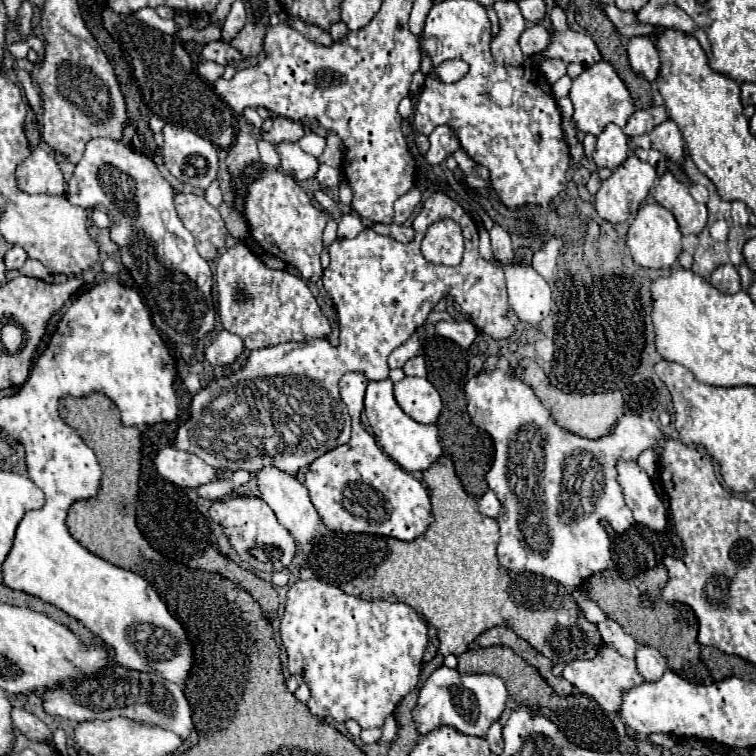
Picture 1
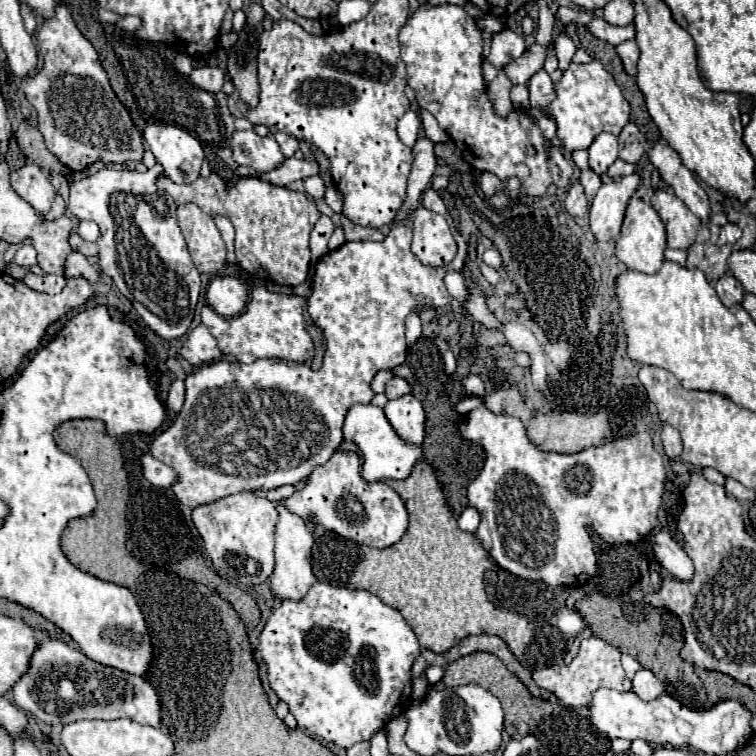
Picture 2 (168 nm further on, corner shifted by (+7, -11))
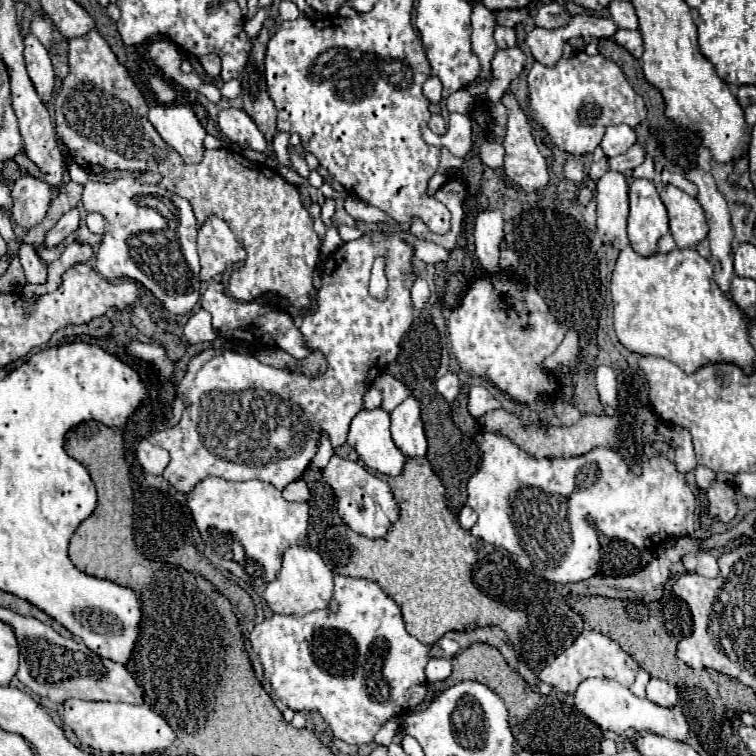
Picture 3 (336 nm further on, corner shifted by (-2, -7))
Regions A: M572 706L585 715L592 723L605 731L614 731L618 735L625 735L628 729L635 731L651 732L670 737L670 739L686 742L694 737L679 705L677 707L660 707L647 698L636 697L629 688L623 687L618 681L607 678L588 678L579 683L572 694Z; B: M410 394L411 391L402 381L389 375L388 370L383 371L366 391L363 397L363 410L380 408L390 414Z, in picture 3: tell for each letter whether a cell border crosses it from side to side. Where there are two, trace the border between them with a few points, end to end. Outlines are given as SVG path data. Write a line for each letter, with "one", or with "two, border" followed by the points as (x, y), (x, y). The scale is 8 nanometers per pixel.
A: one
B: two, border (371, 387), (373, 386), (381, 395), (379, 407)

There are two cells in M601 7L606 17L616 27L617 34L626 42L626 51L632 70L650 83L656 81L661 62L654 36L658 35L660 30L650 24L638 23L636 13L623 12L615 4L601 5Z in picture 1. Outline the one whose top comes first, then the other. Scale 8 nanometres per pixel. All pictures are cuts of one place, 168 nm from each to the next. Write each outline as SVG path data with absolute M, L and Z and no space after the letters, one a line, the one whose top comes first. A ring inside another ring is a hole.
M606 4L602 6L602 10L606 17L611 20L614 27L616 27L617 34L619 34L623 41L626 42L632 36L650 36L654 37L659 34L659 29L650 26L650 24L642 24L636 21L636 13L623 12L617 8L615 4Z
M632 36L626 41L626 51L632 70L650 83L656 81L661 62L654 37Z

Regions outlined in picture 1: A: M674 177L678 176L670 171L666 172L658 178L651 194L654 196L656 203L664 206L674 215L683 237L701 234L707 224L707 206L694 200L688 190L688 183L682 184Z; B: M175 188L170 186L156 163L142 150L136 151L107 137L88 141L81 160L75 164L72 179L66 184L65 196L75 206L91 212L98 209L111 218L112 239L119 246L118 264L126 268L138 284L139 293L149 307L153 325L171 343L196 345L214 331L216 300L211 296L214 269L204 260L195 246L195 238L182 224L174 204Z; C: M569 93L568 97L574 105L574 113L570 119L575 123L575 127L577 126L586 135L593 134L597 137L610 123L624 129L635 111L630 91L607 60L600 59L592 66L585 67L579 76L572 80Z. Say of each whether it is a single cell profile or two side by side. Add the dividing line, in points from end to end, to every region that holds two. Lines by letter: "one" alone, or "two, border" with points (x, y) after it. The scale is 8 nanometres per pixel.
A: one
B: one
C: one

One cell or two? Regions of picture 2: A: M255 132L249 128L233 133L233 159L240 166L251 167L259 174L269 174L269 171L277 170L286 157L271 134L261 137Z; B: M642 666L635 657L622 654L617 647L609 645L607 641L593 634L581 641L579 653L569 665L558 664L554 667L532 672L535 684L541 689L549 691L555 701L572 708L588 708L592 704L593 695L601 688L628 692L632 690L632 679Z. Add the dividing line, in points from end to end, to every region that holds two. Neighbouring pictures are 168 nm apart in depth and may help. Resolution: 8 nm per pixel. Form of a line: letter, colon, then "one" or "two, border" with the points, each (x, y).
A: one
B: two, border (621, 653), (619, 657), (623, 672), (631, 680)

